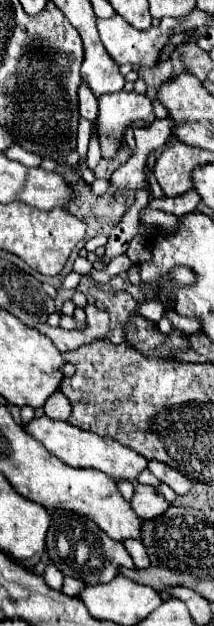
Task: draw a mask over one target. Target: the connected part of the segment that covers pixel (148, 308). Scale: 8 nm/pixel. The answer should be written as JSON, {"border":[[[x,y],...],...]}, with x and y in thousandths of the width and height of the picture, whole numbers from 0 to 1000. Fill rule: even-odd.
{"border":[[[743,478],[673,481],[645,487],[640,498],[650,503],[738,514],[766,503],[776,490]]]}

